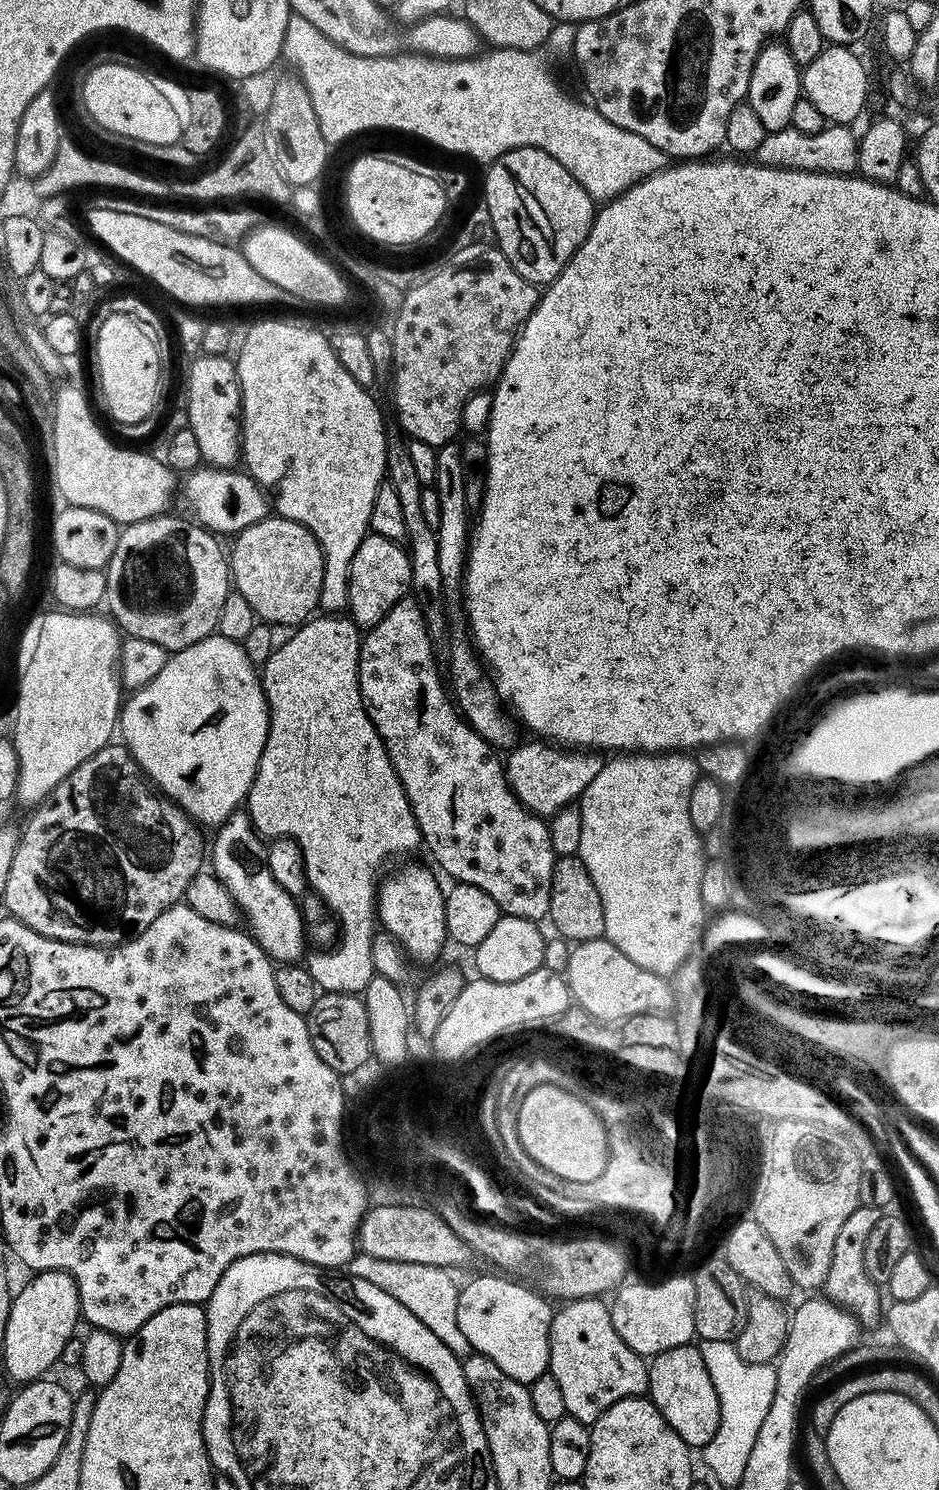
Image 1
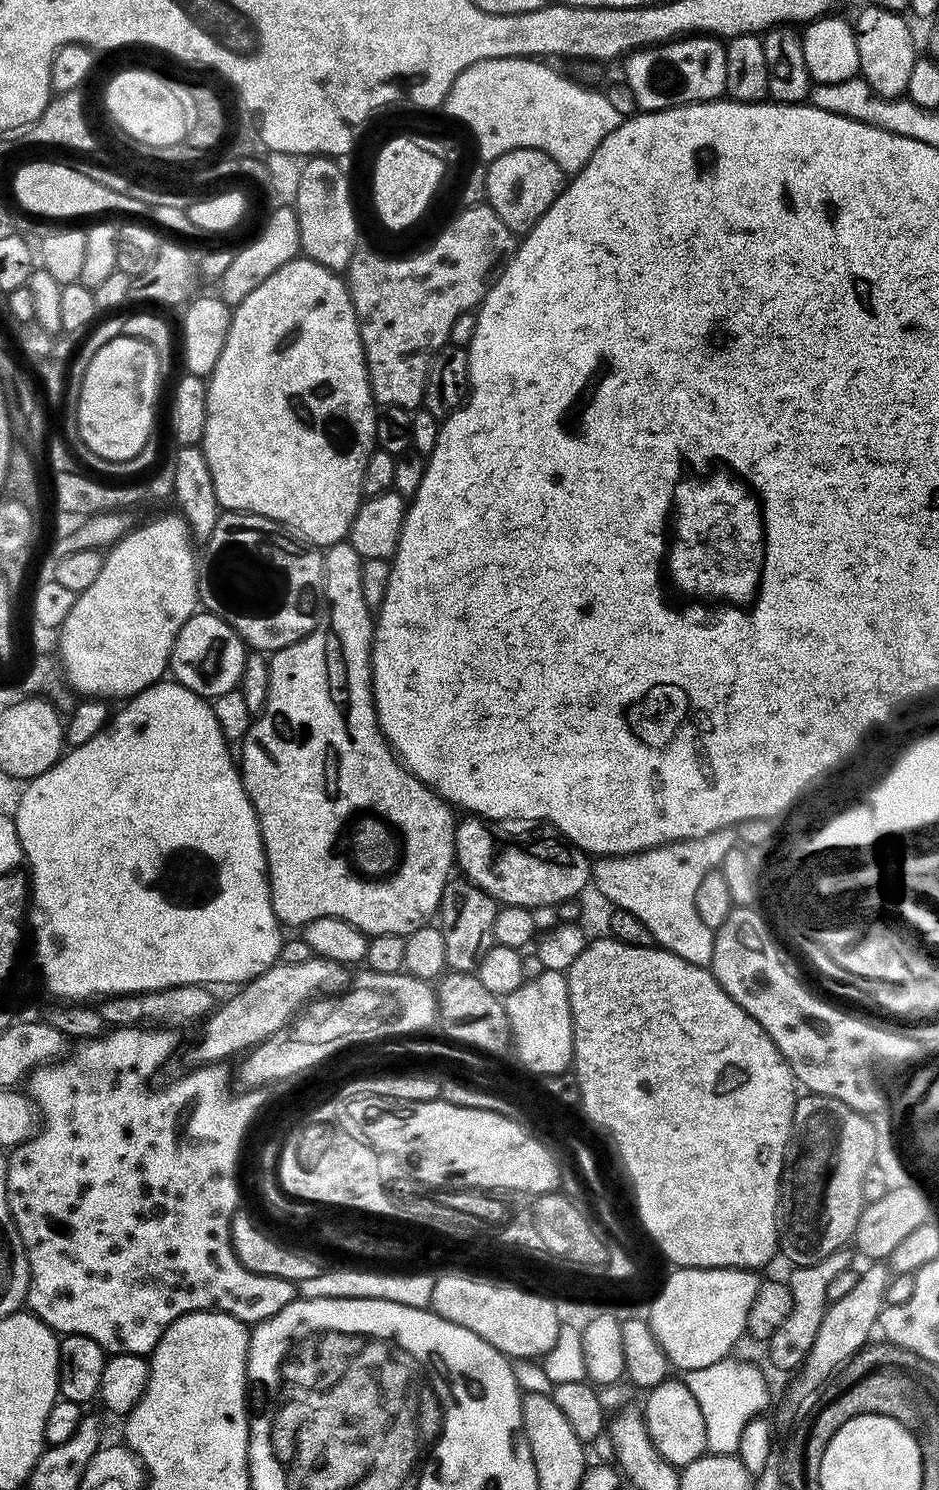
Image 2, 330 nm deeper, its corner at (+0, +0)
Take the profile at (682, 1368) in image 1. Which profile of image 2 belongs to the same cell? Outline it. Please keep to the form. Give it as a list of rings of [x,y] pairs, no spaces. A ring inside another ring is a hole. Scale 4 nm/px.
[[[666,1379],[650,1389],[647,1396],[648,1401],[643,1401],[642,1404],[644,1421],[658,1454],[662,1454],[666,1462],[677,1466],[692,1463],[703,1456],[708,1446],[706,1422],[702,1418],[702,1410],[698,1410],[698,1402],[694,1394],[690,1394],[683,1379]]]

